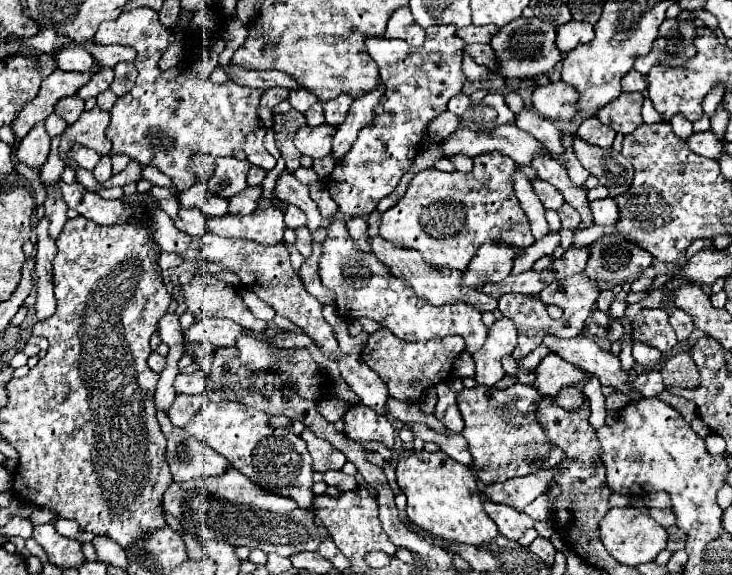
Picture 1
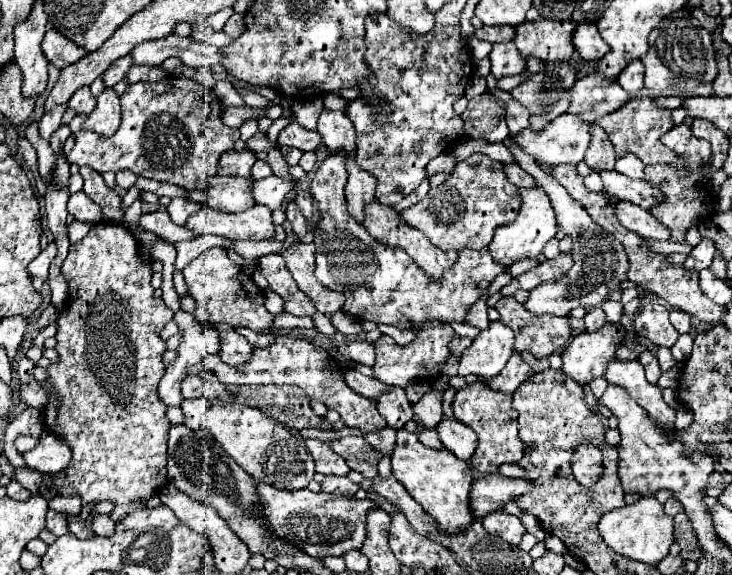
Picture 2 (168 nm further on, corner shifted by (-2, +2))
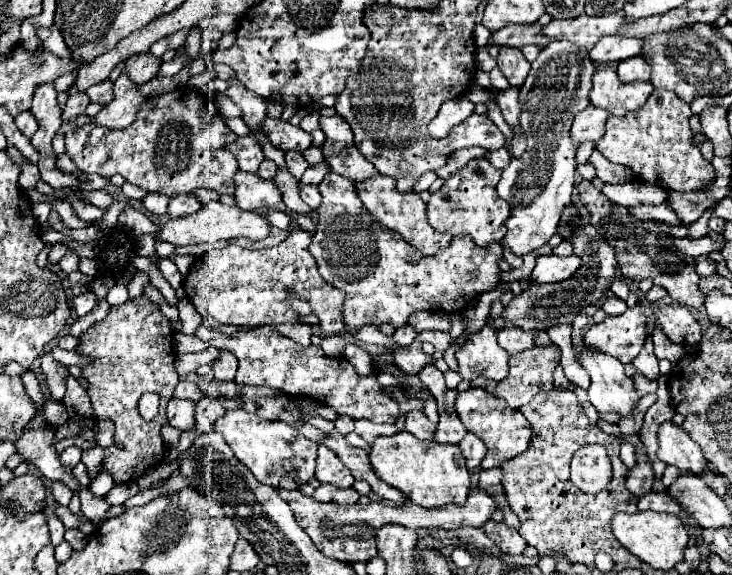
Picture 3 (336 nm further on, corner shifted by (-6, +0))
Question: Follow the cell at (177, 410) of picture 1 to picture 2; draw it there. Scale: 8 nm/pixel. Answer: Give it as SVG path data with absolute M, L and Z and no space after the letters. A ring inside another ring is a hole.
M194 398L194 400L184 400L180 408L184 412L184 424L190 426L192 430L198 430L204 422L204 414L210 408L210 402L206 398Z

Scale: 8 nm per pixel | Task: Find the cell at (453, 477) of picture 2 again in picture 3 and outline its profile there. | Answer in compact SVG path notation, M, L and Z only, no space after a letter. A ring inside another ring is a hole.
M398 432L394 436L378 436L370 444L368 456L374 472L386 484L396 484L396 488L418 506L438 508L444 504L464 504L470 494L470 470L456 444L426 442L408 432Z

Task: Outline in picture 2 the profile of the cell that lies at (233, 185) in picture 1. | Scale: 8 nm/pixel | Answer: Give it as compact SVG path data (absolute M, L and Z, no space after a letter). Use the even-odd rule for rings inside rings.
M226 150L218 162L218 176L250 178L250 170L254 162L256 162L256 156L250 150L240 150L240 152Z

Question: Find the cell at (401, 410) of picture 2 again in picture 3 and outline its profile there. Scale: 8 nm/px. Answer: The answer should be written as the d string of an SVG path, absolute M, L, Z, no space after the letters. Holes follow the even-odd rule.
M412 410L412 412L406 416L406 430L408 430L410 434L414 434L416 438L430 442L430 440L434 440L436 424L432 424L432 422L424 416L424 412Z

